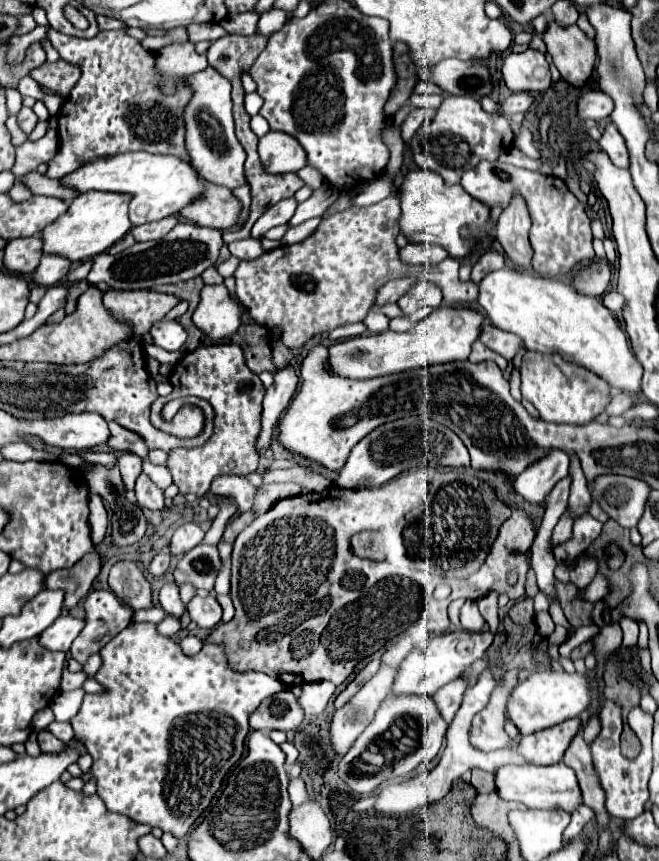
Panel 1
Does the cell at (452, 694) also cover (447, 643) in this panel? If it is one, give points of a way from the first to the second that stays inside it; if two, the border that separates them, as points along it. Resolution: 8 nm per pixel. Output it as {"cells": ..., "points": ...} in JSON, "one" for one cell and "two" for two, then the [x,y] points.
{"cells":"two","points":[[434,697],[438,690],[466,674]]}

